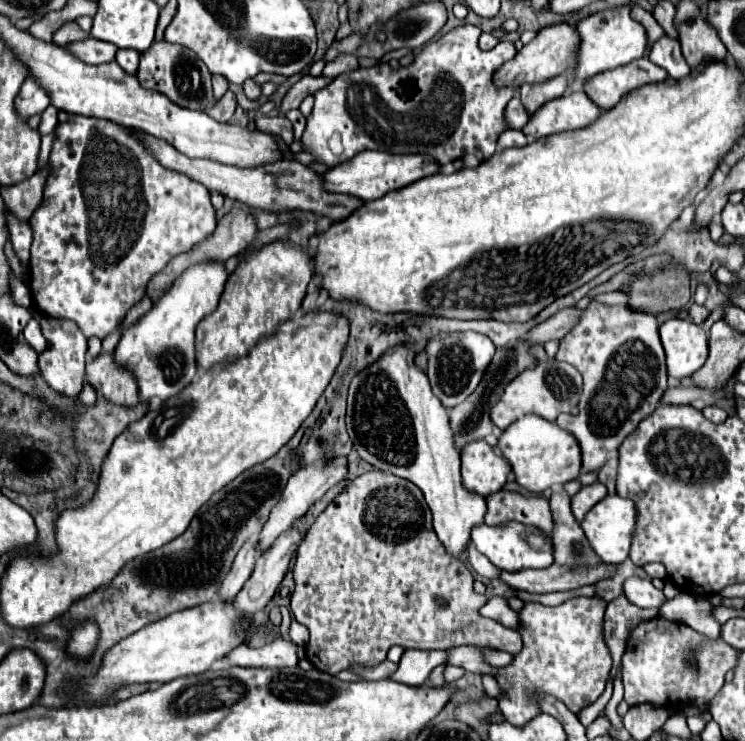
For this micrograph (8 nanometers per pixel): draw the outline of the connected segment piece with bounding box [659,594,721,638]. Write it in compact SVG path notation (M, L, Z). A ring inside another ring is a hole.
M679 594L665 602L659 608L659 616L673 622L683 622L709 638L717 638L721 632L721 624L713 618L713 604L709 600L697 600L689 594Z

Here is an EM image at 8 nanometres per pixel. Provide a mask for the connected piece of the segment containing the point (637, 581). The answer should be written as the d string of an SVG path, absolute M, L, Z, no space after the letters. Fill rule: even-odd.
M631 576L623 582L623 594L631 604L637 604L639 608L659 608L665 602L665 596L661 590L657 590L651 580Z

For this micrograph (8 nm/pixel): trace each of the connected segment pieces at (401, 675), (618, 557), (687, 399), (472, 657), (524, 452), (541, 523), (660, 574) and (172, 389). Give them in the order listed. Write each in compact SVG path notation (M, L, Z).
M405 650L397 672L391 676L407 686L421 686L431 670L447 662L447 650Z
M605 496L601 502L597 502L581 522L581 528L593 548L593 552L599 556L605 564L621 564L629 556L631 536L635 530L635 504L631 500L625 500L621 496Z
M677 384L669 386L665 390L665 396L661 398L661 404L677 404L677 406L693 406L697 410L703 410L707 406L713 406L717 400L723 398L721 392L709 392L703 388L697 388L693 384Z
M473 644L453 648L449 650L449 664L463 666L467 672L473 672L473 674L493 674L495 668L485 662L483 650L485 646L473 646Z
M527 414L515 420L507 430L503 430L497 448L501 450L503 458L507 458L507 462L511 464L515 482L535 494L555 484L559 486L575 480L581 470L581 448L577 440L569 432L561 430L555 422L547 422L537 414Z
M499 490L487 500L487 526L505 526L509 522L521 522L525 526L535 526L547 536L553 532L553 518L549 502L543 496L521 496L515 492Z
M651 562L651 564L645 564L643 570L647 572L649 578L661 578L661 580L667 580L667 572L665 572L665 566L657 564L657 562Z
M205 262L195 264L195 268L187 268L175 280L173 288L169 288L161 300L155 300L151 310L121 334L115 360L135 372L141 400L149 402L155 396L167 400L195 378L195 328L209 312L217 308L227 276L229 274L223 262Z

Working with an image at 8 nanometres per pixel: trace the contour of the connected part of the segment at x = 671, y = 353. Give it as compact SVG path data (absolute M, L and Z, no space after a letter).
M671 318L659 326L667 374L679 382L697 372L707 358L707 334L691 320Z

